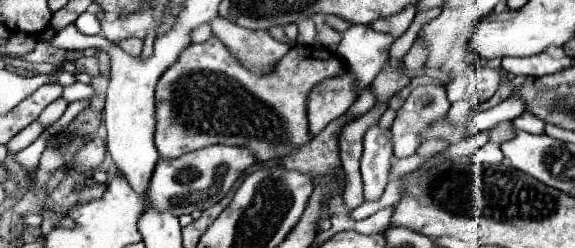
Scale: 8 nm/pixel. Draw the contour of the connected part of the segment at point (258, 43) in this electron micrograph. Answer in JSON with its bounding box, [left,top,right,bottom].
[211,17,289,73]

